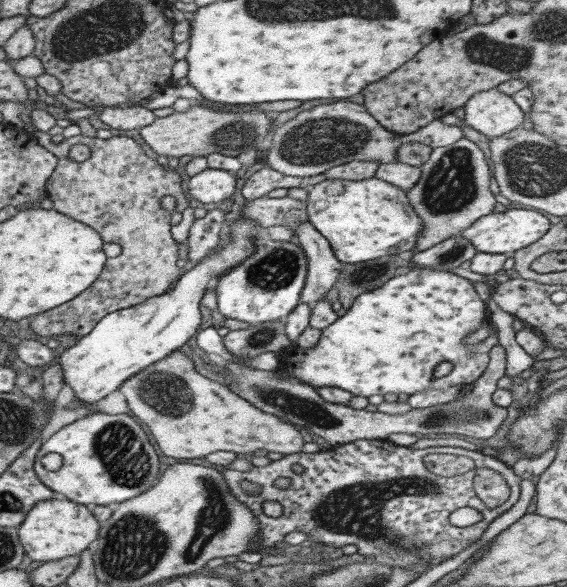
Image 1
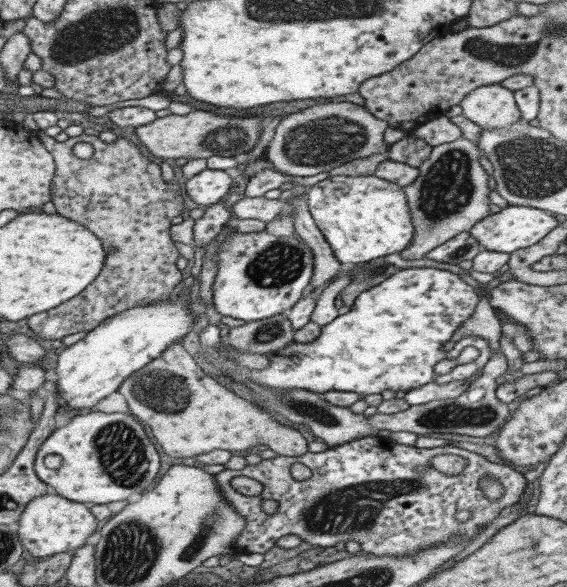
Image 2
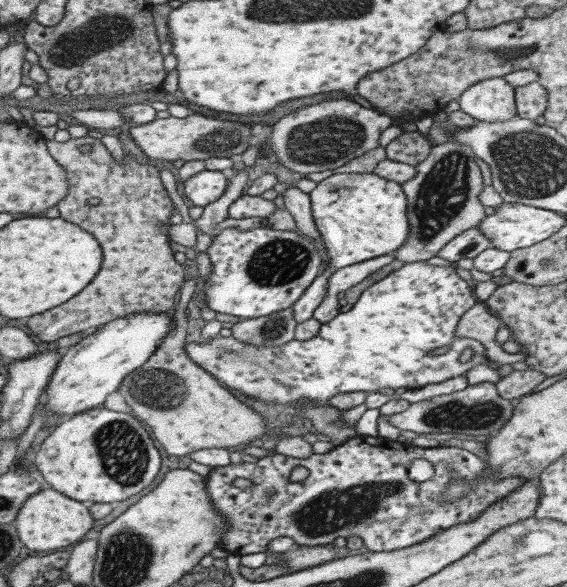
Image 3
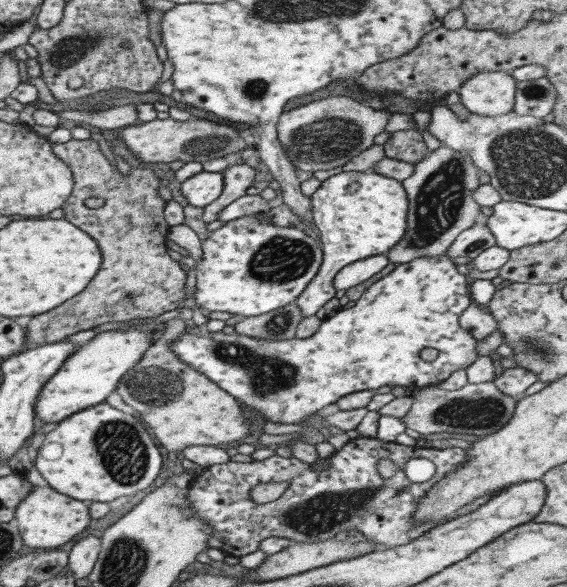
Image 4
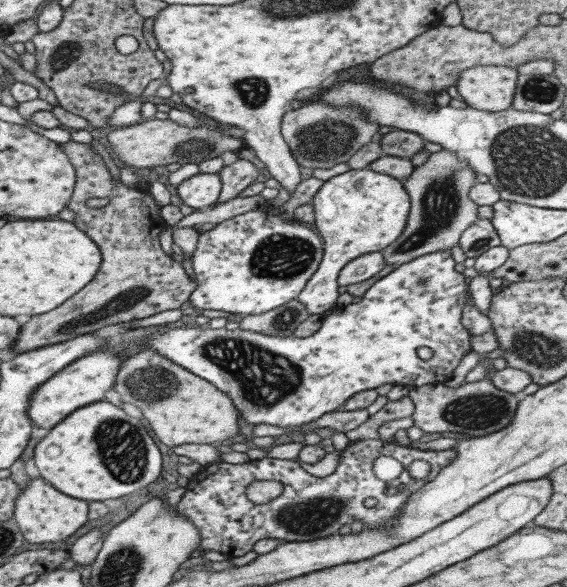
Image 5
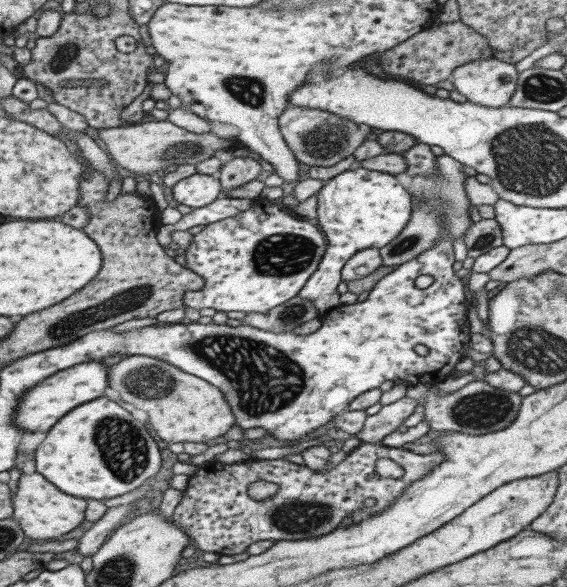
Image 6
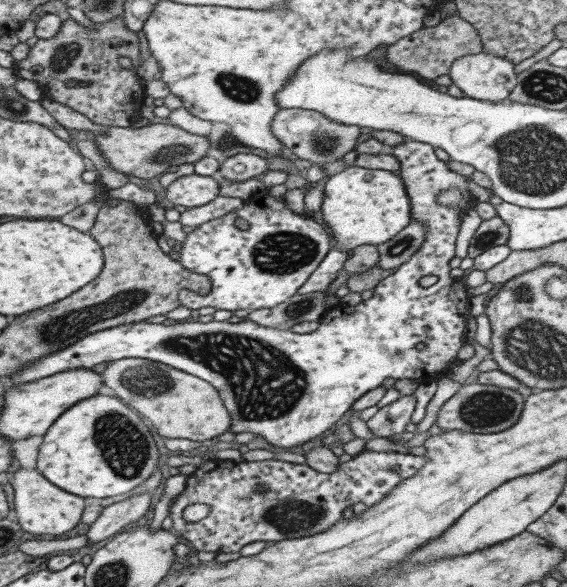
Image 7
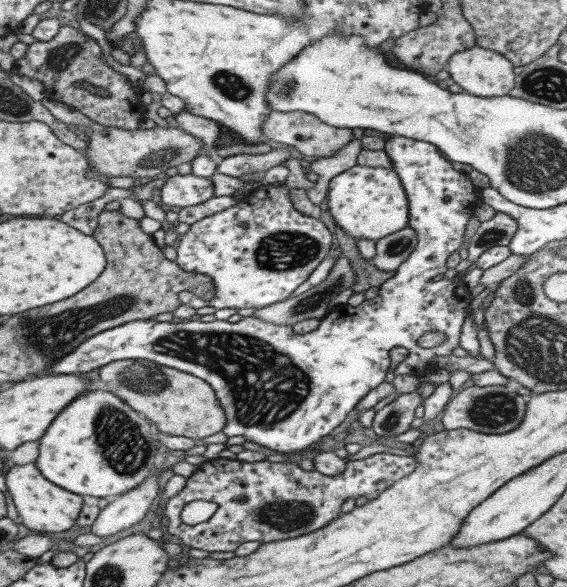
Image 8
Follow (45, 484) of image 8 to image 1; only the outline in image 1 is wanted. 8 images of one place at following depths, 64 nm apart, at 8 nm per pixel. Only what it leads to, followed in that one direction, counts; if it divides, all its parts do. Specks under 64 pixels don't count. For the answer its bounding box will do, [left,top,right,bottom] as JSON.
[18,498,100,562]

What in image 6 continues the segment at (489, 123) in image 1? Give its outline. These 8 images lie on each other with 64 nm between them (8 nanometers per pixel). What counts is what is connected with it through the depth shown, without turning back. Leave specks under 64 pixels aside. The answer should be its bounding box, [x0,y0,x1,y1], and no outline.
[448,57,518,107]

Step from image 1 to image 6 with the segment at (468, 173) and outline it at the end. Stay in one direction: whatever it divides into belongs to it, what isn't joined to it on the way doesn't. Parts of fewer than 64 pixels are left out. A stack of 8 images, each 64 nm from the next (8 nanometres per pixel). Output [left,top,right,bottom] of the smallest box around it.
[378,154,471,266]

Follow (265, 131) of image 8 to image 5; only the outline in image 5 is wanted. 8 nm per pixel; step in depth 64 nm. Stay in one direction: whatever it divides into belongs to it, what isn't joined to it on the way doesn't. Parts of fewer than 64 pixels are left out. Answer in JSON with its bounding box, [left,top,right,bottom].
[280,102,378,170]

